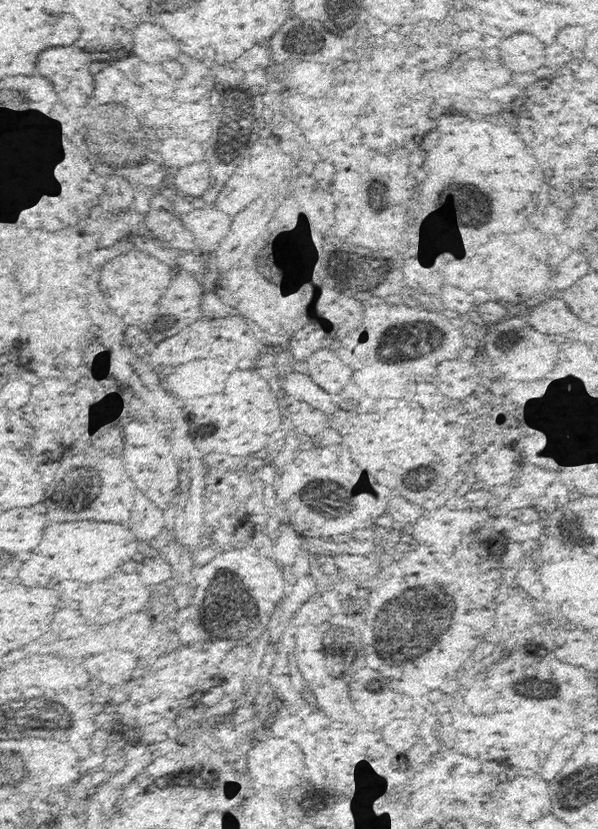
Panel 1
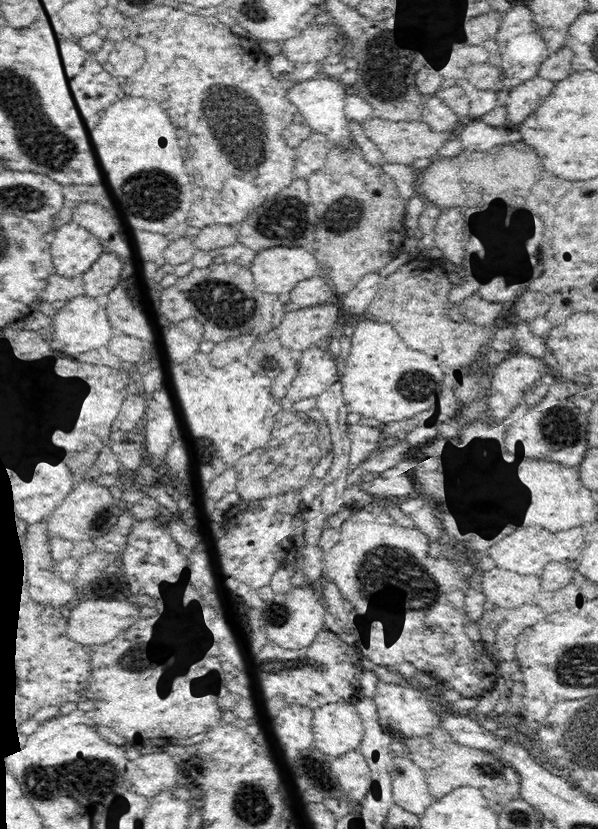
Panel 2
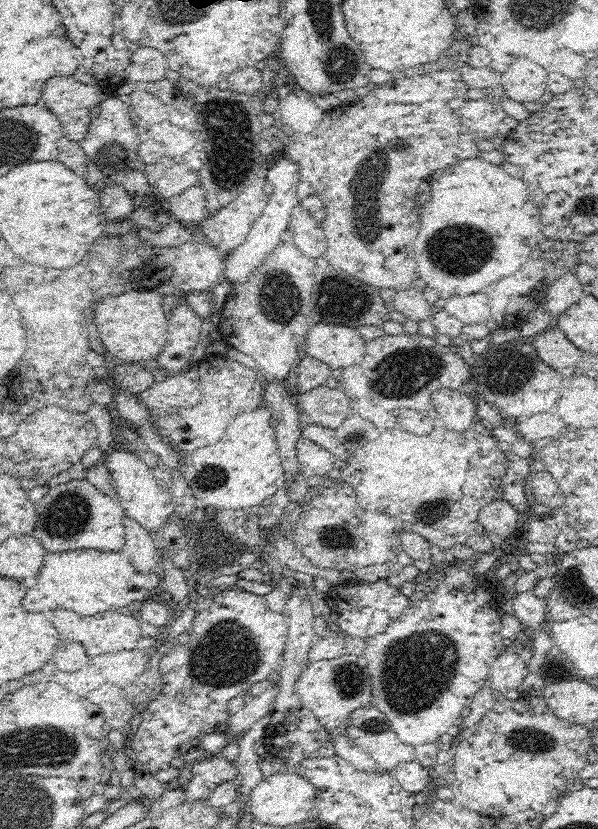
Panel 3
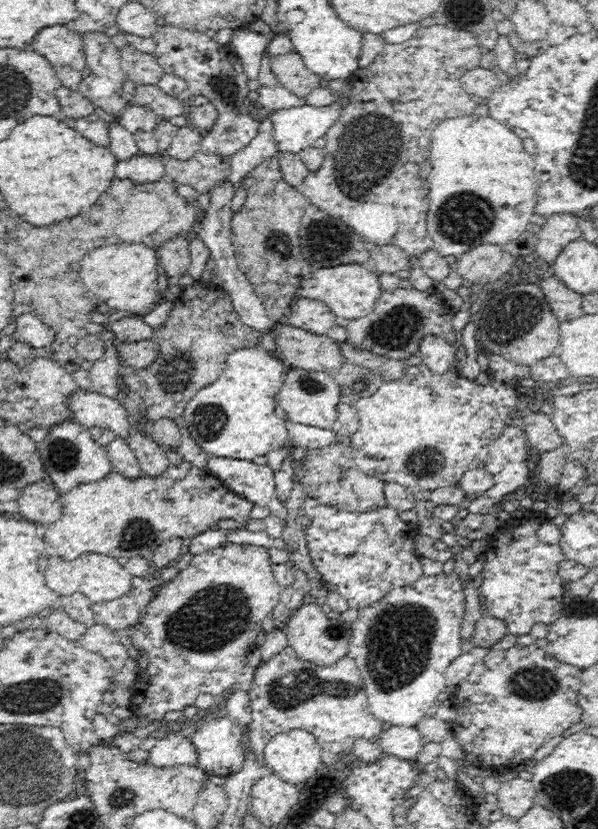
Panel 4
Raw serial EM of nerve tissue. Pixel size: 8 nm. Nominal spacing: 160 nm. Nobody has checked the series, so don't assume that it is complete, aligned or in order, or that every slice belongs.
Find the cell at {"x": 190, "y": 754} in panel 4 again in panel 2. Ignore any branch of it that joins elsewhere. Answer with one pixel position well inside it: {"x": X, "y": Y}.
{"x": 585, "y": 827}

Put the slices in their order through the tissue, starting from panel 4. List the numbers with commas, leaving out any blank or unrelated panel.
4, 2, 3, 1

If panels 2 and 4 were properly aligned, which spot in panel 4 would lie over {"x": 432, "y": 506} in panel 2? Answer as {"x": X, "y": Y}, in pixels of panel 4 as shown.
{"x": 183, "y": 545}

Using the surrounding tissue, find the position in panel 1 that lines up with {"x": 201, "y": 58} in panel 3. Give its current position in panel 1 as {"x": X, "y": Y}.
{"x": 210, "y": 34}

